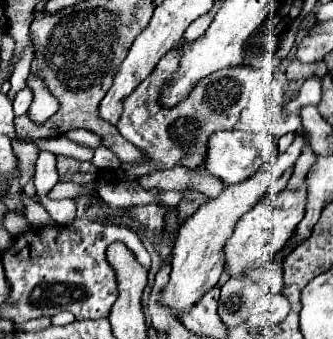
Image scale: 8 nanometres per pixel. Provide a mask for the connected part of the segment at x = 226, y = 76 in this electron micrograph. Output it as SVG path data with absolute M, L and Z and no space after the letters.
M177 49L169 51L169 55L165 55L157 63L155 71L125 99L125 109L117 123L117 129L129 143L133 143L137 149L145 153L145 163L122 163L117 170L117 175L122 180L133 181L153 171L171 169L175 165L187 169L199 169L205 161L209 135L213 131L233 129L239 121L241 111L247 107L249 89L245 87L243 79L253 73L253 81L257 83L265 81L263 71L255 71L249 67L221 69L205 77L181 105L173 109L165 109L157 101L157 91L161 91L161 85L165 85L167 79L171 79L173 71L177 71L179 57L181 55Z

